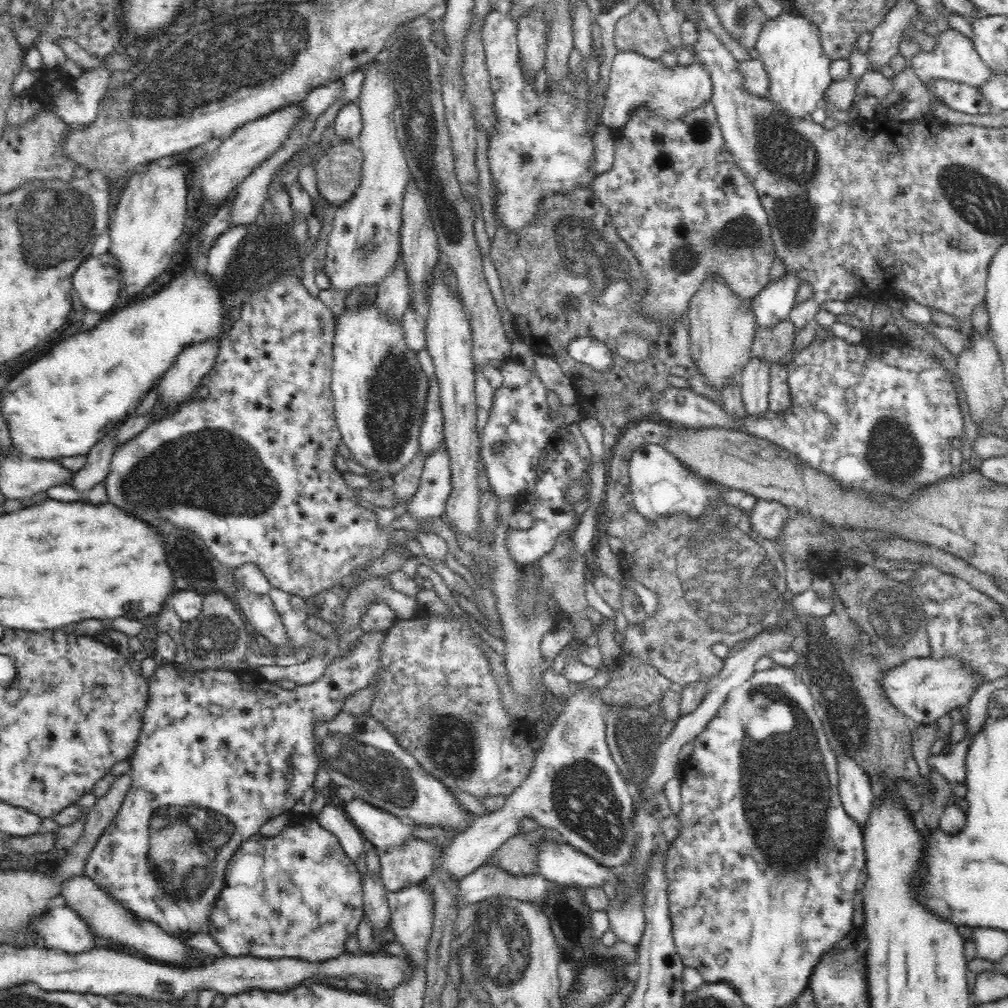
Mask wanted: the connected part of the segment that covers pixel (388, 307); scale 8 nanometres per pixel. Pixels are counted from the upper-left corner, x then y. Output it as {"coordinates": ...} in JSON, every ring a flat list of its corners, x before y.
{"coordinates":[[398,258,393,269,378,282,374,302,387,318,400,322,404,311,410,305,410,298,412,298,412,289,408,283,408,273]]}

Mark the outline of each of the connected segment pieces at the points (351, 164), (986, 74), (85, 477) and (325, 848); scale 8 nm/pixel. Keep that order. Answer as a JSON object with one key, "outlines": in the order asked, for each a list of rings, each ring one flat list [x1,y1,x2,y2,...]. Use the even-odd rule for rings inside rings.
{"outlines":[[[338,142,317,158,315,164,317,188,334,208,348,202,362,182,362,156,356,156,356,143]],[[948,27,936,36,936,40,937,42,933,50,927,52,921,48,909,60,909,64,922,82,928,84,937,78,944,78,978,87,979,90,993,75,991,68,981,60,978,51,975,49,973,40,962,34,962,32]],[[112,428,108,436,104,436,90,452,88,461,78,472,72,476,71,484,76,490,90,490,95,484,102,482,108,476,112,456,116,450,116,432,118,428]],[[311,813,293,814,291,824,280,835,266,837,256,834,232,855,208,930,226,955,299,958,320,964,345,954,346,940,357,932,364,916,362,878,339,839,322,827,317,818]]]}

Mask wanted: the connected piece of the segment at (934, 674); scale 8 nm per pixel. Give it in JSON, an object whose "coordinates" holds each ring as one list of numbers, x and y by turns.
{"coordinates":[[941,656,940,658,924,657,912,658,906,660,900,666,894,666,890,670,884,670,884,676,880,683,884,685,884,691,888,695,888,699,892,701,892,705,900,709,907,716,911,724,934,724,939,718,948,714,953,708,968,705,970,697,978,690,978,677,974,673,974,669,970,665,964,665,962,660,956,656]]}

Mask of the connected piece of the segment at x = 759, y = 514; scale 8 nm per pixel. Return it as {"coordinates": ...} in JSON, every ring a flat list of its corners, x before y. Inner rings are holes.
{"coordinates":[[757,499,756,506,750,513,750,523,754,531,770,540,780,537,786,522,788,507,775,500]]}

